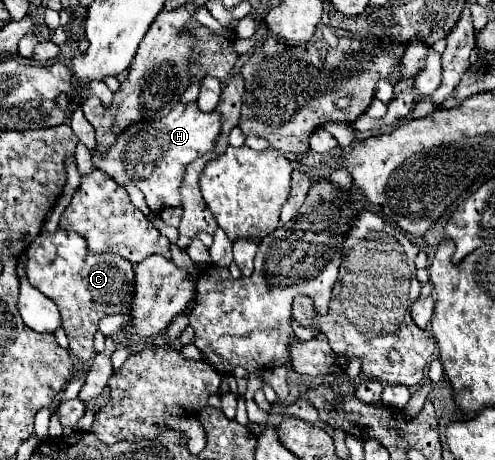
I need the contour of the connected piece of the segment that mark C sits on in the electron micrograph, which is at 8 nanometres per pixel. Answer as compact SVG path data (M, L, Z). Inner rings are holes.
M56 230L56 232L40 232L34 242L26 250L28 264L26 276L34 288L38 288L44 296L56 302L62 314L62 328L70 340L70 352L82 362L90 362L94 356L94 334L98 330L98 320L108 314L128 314L134 298L134 266L124 262L124 258L116 254L88 254L84 248L84 238L76 232Z

